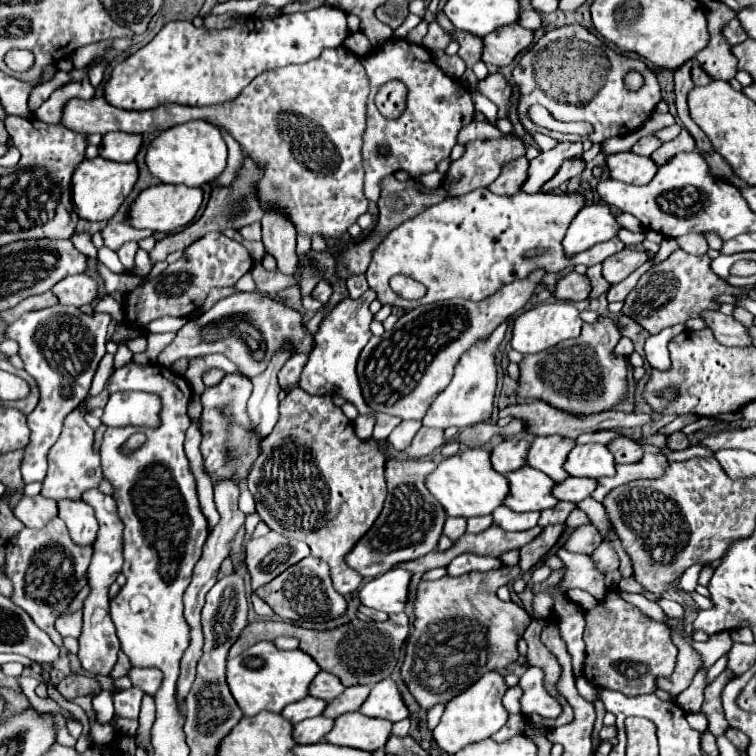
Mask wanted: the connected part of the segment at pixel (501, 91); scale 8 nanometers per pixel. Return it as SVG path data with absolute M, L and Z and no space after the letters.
M490 73L486 79L478 81L476 91L488 97L498 107L498 117L508 117L512 105L512 85L502 73Z

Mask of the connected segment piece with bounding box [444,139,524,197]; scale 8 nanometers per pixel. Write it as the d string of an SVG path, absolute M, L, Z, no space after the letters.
M520 139L470 141L470 143L466 143L464 157L450 165L448 177L444 181L444 189L448 189L452 197L456 197L456 195L464 195L468 191L474 191L476 187L488 187L500 175L500 169L506 161L512 161L512 159L522 157L522 155L524 155L524 143Z

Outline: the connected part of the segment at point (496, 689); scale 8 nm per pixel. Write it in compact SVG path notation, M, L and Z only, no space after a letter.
M488 671L486 675L482 675L482 679L478 679L478 683L462 691L462 695L456 695L454 699L450 699L450 703L446 703L446 711L438 727L434 729L434 739L438 747L446 753L458 753L466 745L488 739L492 733L496 733L508 721L508 711L502 705L502 697L506 689L508 685L504 677L500 673Z

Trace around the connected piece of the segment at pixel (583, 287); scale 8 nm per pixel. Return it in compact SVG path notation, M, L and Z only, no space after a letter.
M570 271L556 283L554 297L558 301L586 301L590 295L590 279L586 275L578 275L576 271Z

